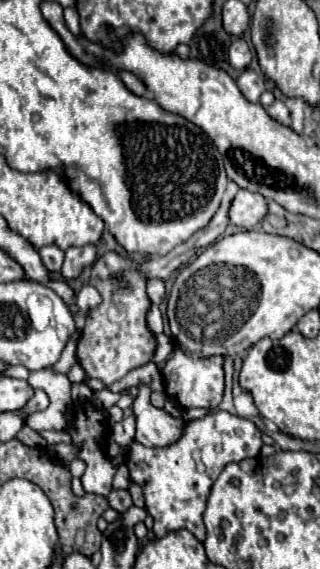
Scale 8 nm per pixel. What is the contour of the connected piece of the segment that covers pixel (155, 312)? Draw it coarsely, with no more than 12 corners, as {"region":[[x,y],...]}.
{"region":[[151,305],[146,316],[148,328],[155,336],[163,333],[163,316]]}

